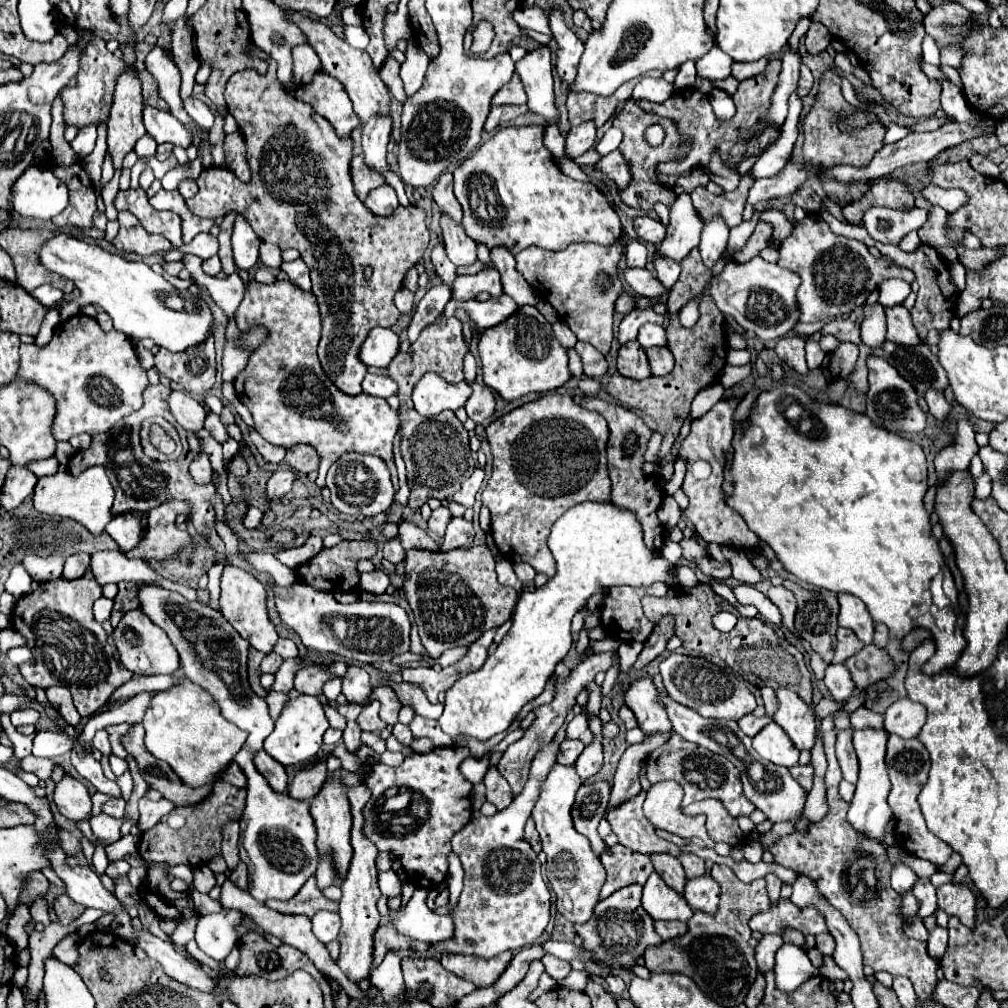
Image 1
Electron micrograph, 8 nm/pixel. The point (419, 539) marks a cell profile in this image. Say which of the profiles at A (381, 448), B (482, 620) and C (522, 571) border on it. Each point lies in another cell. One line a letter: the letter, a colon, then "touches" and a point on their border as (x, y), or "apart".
A: apart
B: touches (423, 549)
C: apart

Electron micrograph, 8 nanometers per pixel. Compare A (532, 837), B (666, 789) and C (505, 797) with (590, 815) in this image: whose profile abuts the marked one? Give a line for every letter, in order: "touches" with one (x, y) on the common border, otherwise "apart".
A: apart
B: apart
C: apart

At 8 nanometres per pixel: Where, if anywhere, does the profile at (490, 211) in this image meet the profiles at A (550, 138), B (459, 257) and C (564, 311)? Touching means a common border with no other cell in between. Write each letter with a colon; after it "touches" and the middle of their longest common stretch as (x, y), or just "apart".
A: touches (546, 145)
B: touches (467, 234)
C: touches (566, 246)

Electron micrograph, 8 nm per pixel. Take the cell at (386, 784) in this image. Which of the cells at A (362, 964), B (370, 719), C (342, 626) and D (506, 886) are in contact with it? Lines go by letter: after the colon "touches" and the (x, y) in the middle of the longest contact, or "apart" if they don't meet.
A: touches (363, 818)
B: apart
C: apart
D: touches (458, 830)

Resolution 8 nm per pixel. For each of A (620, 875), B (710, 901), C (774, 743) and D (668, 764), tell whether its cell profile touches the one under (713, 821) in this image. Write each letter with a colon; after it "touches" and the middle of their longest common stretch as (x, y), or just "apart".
A: apart
B: apart
C: apart
D: touches (717, 800)

